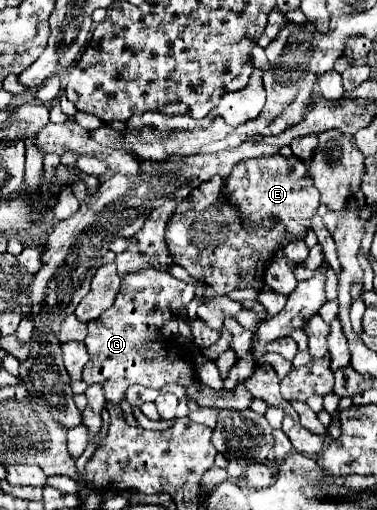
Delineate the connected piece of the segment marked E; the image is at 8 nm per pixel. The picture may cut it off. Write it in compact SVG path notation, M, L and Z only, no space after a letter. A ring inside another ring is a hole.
M281 154L261 156L239 162L225 180L225 194L229 202L237 204L245 214L245 226L273 226L281 222L287 232L303 238L311 226L311 218L319 206L319 192L315 190L309 170L297 158L283 158Z

